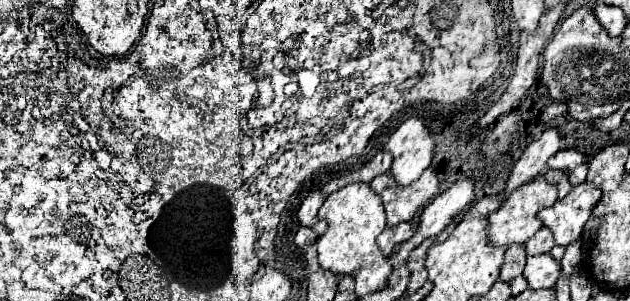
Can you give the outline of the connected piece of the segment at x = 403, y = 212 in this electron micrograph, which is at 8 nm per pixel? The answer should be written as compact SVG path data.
M431 167L425 169L419 181L407 187L395 185L391 173L383 173L375 177L371 185L375 187L375 193L379 193L379 197L383 199L387 211L387 227L395 227L403 221L411 221L439 193L439 179L435 169Z

